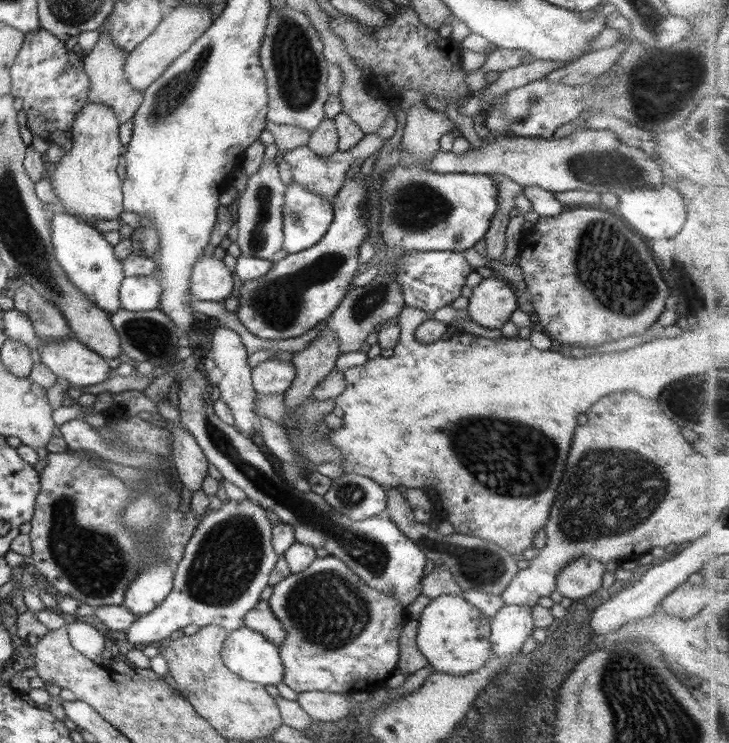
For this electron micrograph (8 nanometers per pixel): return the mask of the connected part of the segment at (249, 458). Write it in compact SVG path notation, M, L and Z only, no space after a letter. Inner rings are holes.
M192 362L175 372L173 382L178 381L177 400L179 420L201 448L207 462L214 466L224 481L243 491L246 499L277 515L279 522L289 524L294 543L308 545L314 551L328 547L330 554L338 558L355 573L367 587L391 595L404 609L411 605L421 592L421 577L426 556L406 538L386 515L376 515L365 520L351 520L334 512L322 496L312 491L291 488L271 468L267 457L257 449L245 434L235 426L225 424L212 408L213 400L205 391L208 384Z

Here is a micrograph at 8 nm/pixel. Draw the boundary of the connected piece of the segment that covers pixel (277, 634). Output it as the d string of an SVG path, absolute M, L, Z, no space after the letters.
M262 600L245 614L243 624L245 627L264 636L276 647L279 646L281 640L285 638L285 631L283 631L283 627L281 627L281 623L279 623L271 613L268 603Z

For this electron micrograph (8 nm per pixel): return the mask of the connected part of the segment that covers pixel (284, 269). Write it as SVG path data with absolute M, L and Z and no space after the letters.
M369 175L345 177L345 182L331 203L333 220L317 244L301 252L287 253L264 276L243 280L235 314L253 336L263 340L285 340L301 336L325 320L343 300L345 290L356 276L359 266L359 245L367 238L365 212L369 211L369 207L365 188L369 180Z

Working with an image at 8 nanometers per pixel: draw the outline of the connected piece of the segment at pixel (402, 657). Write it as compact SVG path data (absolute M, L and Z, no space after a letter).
M409 619L402 628L398 638L398 661L397 672L405 676L413 674L415 670L427 666L426 658L419 652L416 645L418 621Z

